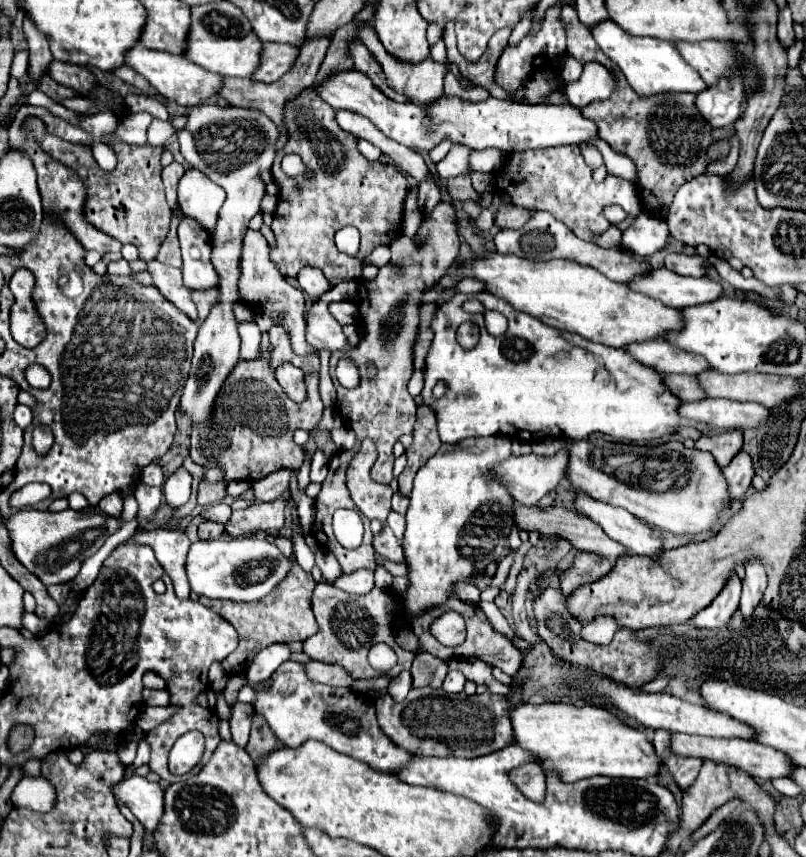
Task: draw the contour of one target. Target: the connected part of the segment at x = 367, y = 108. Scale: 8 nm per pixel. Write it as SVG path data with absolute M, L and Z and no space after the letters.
M357 70L333 74L315 92L333 110L349 110L369 118L387 138L415 152L429 152L443 140L463 144L471 150L499 148L503 152L523 152L549 146L585 146L597 138L597 124L583 118L581 110L571 104L521 104L495 98L471 102L445 94L429 104L399 104L389 100L379 88L373 88L373 82Z

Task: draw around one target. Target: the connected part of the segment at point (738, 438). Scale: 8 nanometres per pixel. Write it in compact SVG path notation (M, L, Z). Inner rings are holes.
M723 432L723 434L711 434L711 436L701 436L695 442L697 450L705 450L709 454L713 454L713 458L717 460L717 466L723 470L725 464L729 464L729 460L733 460L733 456L741 450L743 446L743 432Z

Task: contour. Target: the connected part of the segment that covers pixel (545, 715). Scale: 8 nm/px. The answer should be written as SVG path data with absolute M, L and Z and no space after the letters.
M521 704L511 710L511 724L517 738L517 744L521 744L525 750L537 754L541 760L541 766L545 770L559 772L563 782L577 782L591 776L613 776L613 778L657 778L661 770L661 758L655 756L653 744L647 740L647 736L629 724L621 722L615 714L601 706L585 704L583 708L571 706L571 704Z

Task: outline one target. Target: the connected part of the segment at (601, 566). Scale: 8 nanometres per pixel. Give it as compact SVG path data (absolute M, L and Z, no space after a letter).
M577 552L573 564L559 574L561 592L565 596L569 596L579 586L591 584L591 582L603 578L611 568L613 568L613 564L605 556L599 556L593 552Z

